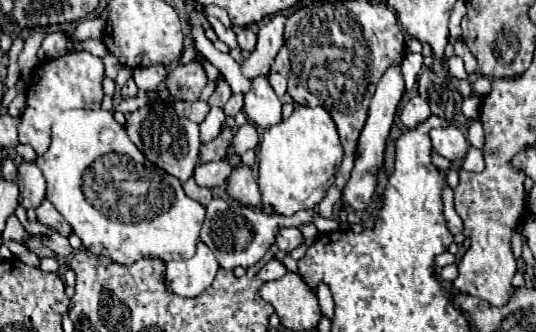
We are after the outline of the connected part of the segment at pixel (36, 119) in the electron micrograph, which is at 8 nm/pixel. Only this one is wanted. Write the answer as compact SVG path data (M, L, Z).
M68 51L62 57L40 63L34 71L34 83L26 93L26 109L18 125L20 143L32 145L38 155L44 155L50 147L50 127L62 111L100 109L104 97L102 79L104 79L104 63L100 57L94 57L88 51Z

